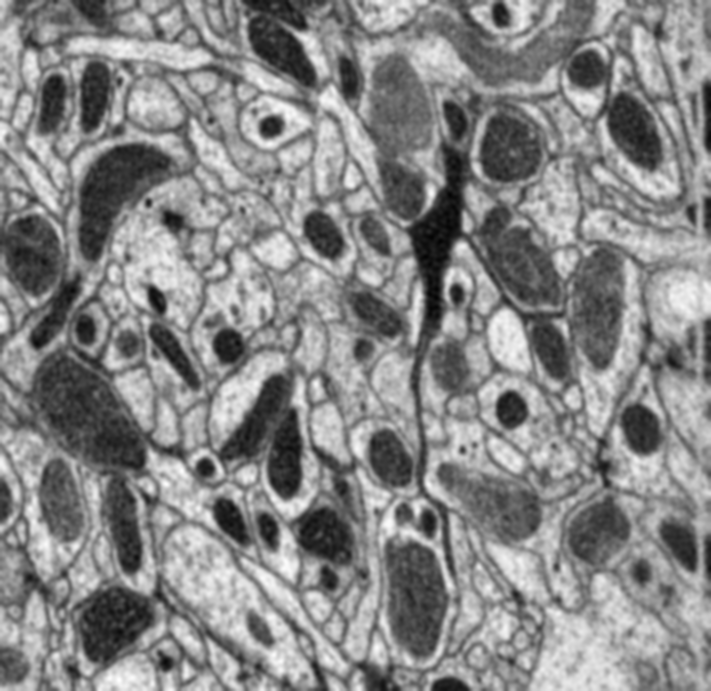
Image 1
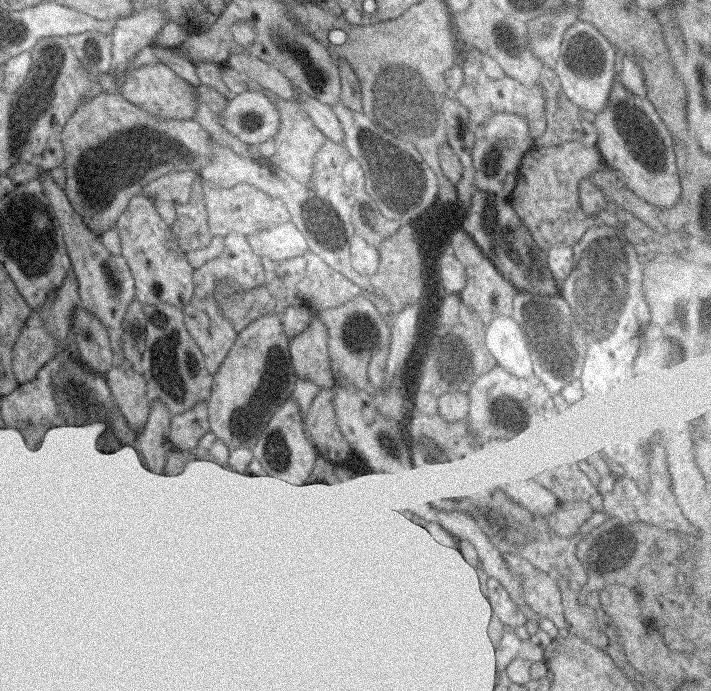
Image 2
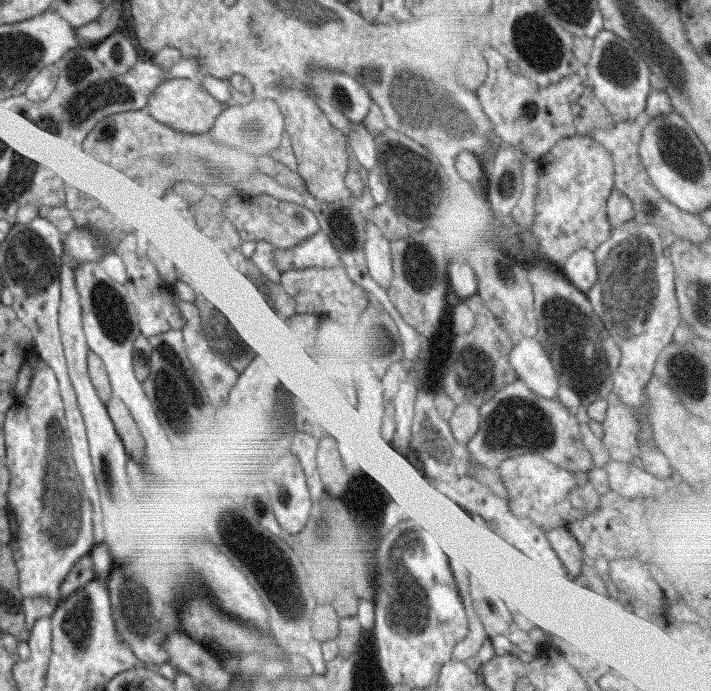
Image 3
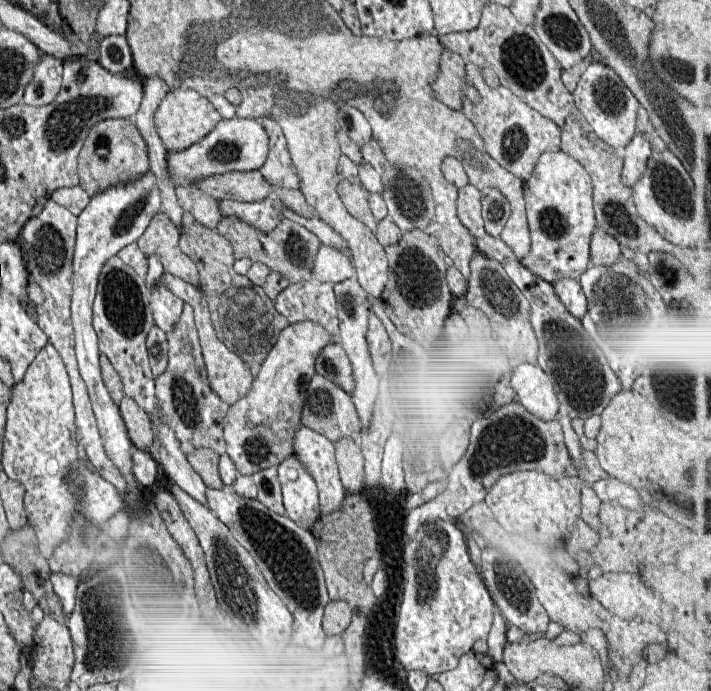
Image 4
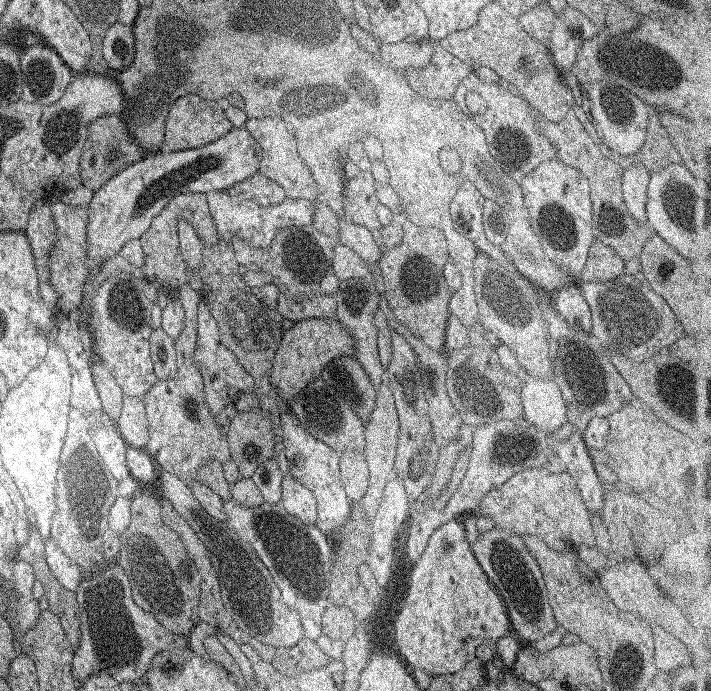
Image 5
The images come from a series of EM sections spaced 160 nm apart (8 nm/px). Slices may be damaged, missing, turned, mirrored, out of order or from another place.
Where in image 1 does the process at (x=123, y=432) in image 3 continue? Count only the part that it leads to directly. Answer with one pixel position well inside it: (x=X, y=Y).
(x=136, y=387)

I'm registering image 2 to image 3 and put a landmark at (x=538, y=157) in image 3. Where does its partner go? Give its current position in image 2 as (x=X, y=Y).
(x=517, y=158)

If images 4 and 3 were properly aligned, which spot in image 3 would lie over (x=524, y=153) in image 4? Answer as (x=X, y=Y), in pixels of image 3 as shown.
(x=539, y=136)

